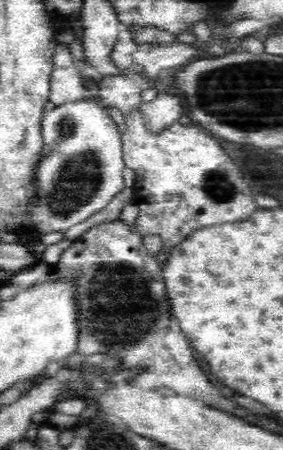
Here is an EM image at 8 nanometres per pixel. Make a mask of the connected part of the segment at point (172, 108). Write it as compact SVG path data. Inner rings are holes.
M160 91L149 103L142 104L146 124L150 128L163 128L184 114L184 103L178 93Z

